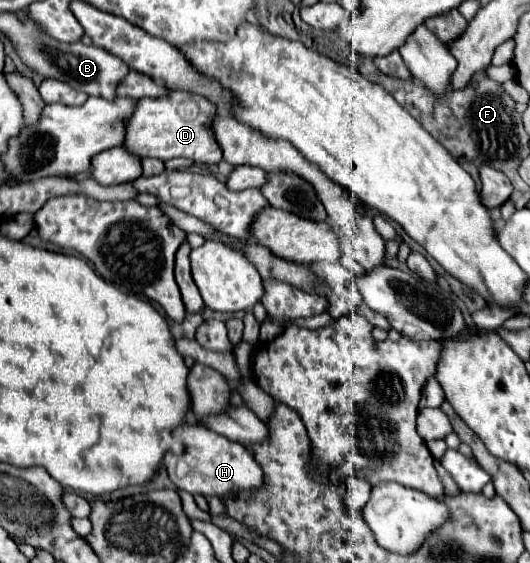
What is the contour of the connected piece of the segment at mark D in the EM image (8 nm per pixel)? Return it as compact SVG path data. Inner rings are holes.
M167 88L163 98L143 98L137 102L135 114L127 124L127 138L123 146L139 158L159 158L165 162L183 156L193 162L217 164L223 158L223 150L213 132L215 116L219 116L219 110L207 102L207 98L185 90ZM185 104L193 104L193 114L181 112L181 106L185 110Z

